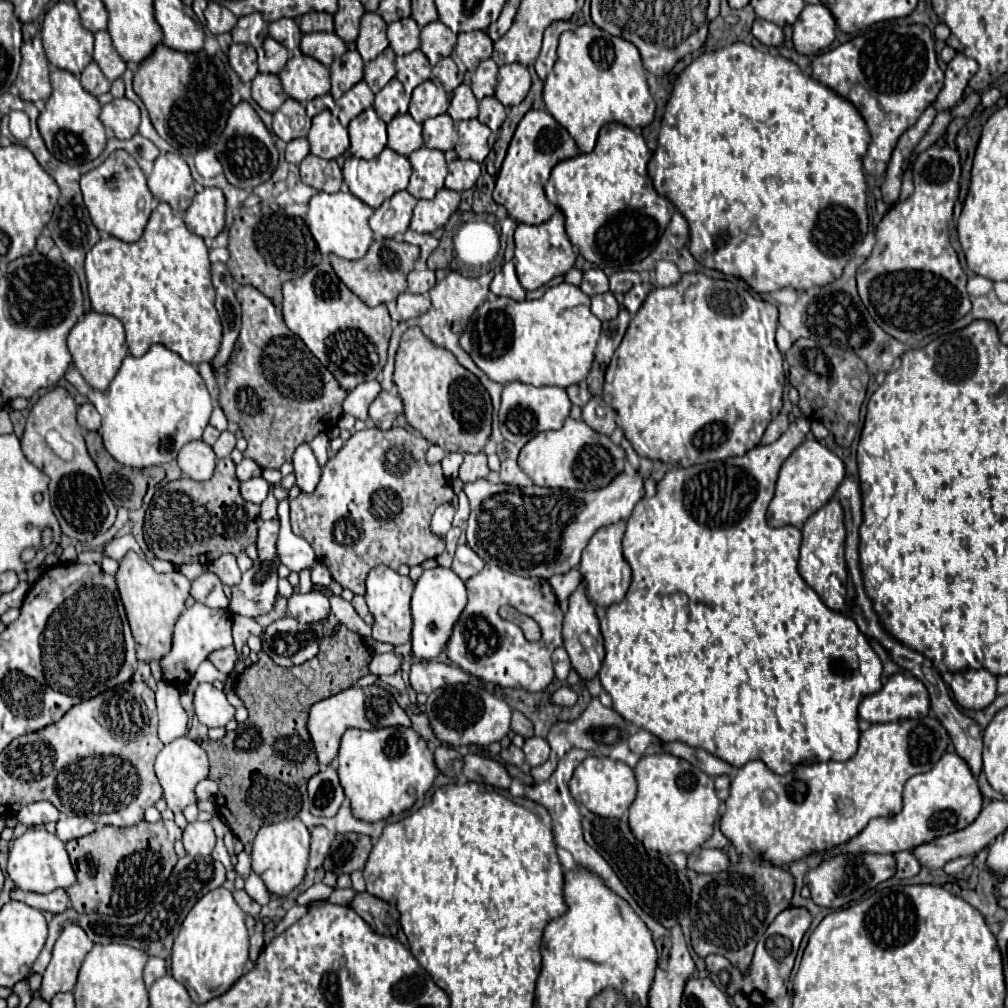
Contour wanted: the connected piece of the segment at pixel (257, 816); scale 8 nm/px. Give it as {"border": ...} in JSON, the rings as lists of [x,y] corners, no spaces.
{"border":[[[335,624],[333,636],[325,636],[321,640],[321,650],[315,656],[315,660],[309,660],[307,664],[295,668],[281,668],[265,652],[259,652],[259,662],[237,676],[239,680],[235,686],[235,694],[247,706],[249,718],[235,732],[225,734],[221,740],[203,740],[201,746],[209,756],[211,764],[209,778],[217,778],[219,790],[223,790],[225,806],[231,820],[231,832],[243,842],[247,854],[251,852],[251,844],[257,830],[263,826],[263,814],[281,814],[281,820],[285,820],[297,816],[297,812],[301,810],[301,804],[307,798],[307,780],[319,772],[315,748],[305,728],[309,708],[315,702],[329,698],[331,694],[339,694],[351,688],[363,674],[367,674],[371,654],[363,642],[365,640],[357,632],[347,630],[343,624]]]}

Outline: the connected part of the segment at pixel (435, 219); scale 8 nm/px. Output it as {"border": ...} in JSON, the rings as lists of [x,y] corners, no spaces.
{"border":[[[441,188],[431,200],[419,200],[411,218],[411,230],[433,232],[443,228],[451,214],[459,208],[459,200],[459,192],[447,188]]]}

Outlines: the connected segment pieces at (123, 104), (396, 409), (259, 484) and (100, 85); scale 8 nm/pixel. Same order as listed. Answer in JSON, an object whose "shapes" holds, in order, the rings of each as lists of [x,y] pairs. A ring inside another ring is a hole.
{"shapes":[[[[115,98],[101,108],[101,122],[111,128],[119,140],[127,140],[137,134],[139,106],[129,98]]],[[[381,392],[373,404],[369,406],[369,418],[373,420],[373,424],[381,430],[389,430],[393,420],[403,412],[403,402],[399,396],[393,396],[389,392]]],[[[251,478],[247,482],[241,482],[241,496],[247,500],[247,502],[253,502],[253,504],[261,504],[265,500],[269,492],[269,484],[265,478]]],[[[91,62],[83,72],[81,72],[81,86],[91,92],[93,96],[105,94],[111,88],[111,82],[103,76],[103,72],[99,70],[99,66],[95,62]]]]}

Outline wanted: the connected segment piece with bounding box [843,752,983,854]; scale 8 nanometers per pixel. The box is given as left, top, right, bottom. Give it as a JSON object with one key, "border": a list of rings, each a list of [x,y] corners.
{"border":[[[945,752],[939,762],[925,774],[917,774],[907,780],[903,790],[903,810],[889,818],[873,818],[867,828],[849,840],[843,846],[843,852],[861,854],[861,852],[877,852],[877,854],[895,854],[929,844],[941,836],[953,834],[957,830],[967,828],[981,812],[983,798],[977,786],[975,776],[963,758],[955,752]]]}

